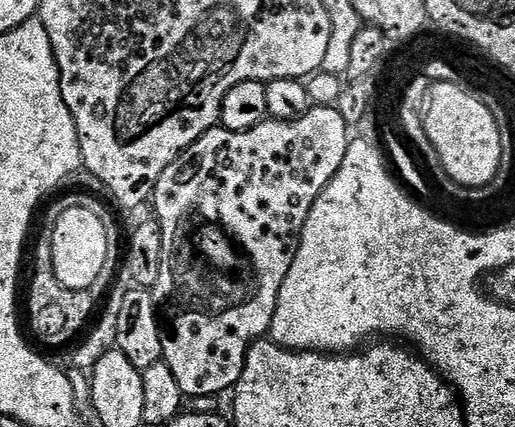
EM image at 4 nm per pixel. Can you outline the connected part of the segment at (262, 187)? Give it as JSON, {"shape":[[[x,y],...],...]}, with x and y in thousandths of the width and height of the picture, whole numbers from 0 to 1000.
{"shape":[[[608,248],[577,281],[517,279],[501,295],[476,309],[439,304],[431,295],[408,302],[384,333],[377,333],[350,368],[303,419],[303,440],[295,447],[293,485],[303,485],[301,522],[315,539],[315,614],[307,660],[299,677],[303,733],[311,738],[311,780],[315,782],[315,820],[318,845],[330,857],[346,904],[353,904],[359,930],[419,927],[425,918],[456,911],[478,848],[478,829],[497,796],[518,789],[528,766],[532,726],[540,707],[540,689],[548,679],[548,660],[555,660],[555,642],[563,642],[563,623],[575,602],[575,581],[583,574],[583,541],[590,534],[594,511],[610,482],[610,473],[633,445],[633,436],[656,407],[664,389],[664,370],[672,370],[672,351],[680,335],[680,297],[652,248],[625,253]]]}

